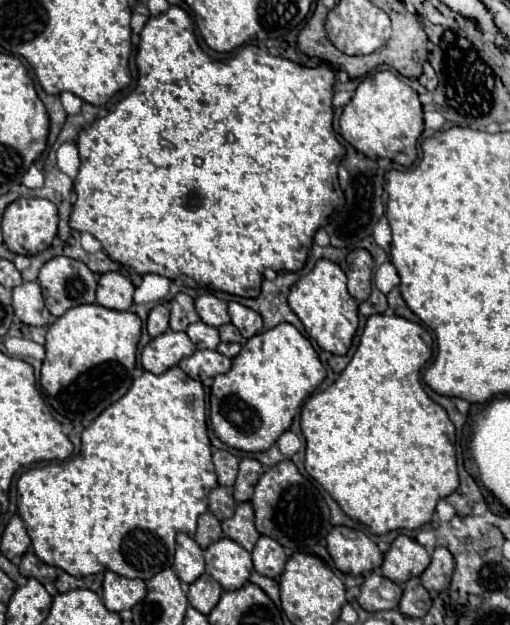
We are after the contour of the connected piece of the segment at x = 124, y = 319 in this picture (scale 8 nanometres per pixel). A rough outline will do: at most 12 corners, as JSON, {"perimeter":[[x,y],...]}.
{"perimeter":[[82,304],[46,334],[40,388],[74,422],[132,384],[142,322]]}

